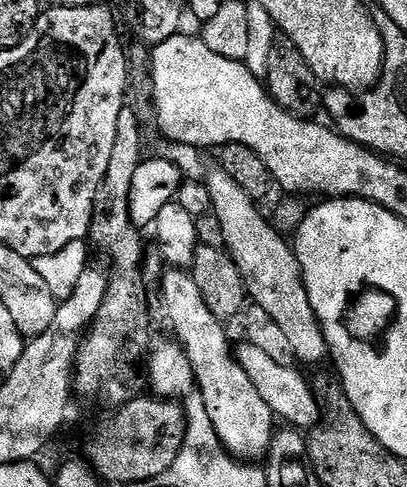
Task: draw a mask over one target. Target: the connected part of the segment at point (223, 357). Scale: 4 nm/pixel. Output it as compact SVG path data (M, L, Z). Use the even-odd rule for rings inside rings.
M168 267L166 271L159 284L163 312L175 331L174 339L189 358L197 394L205 402L205 411L209 414L209 422L213 422L213 430L217 430L217 438L232 456L244 462L255 462L266 457L277 428L275 413L265 406L249 374L245 374L239 365L233 344L227 341L224 321L219 320L209 306L205 306L205 298L201 298L195 279L182 268Z

